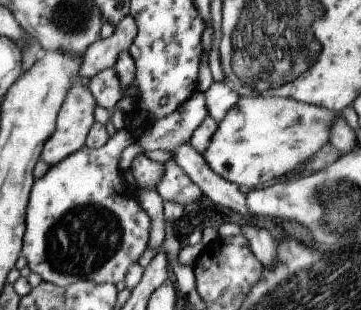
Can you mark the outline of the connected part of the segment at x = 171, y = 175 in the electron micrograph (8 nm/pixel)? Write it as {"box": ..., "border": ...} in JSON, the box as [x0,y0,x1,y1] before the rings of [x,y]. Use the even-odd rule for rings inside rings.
{"box":[156,161,203,206],"border":[[[174,161],[164,163],[164,176],[158,182],[156,191],[168,202],[187,206],[201,199],[203,192],[188,178],[188,174]]]}

